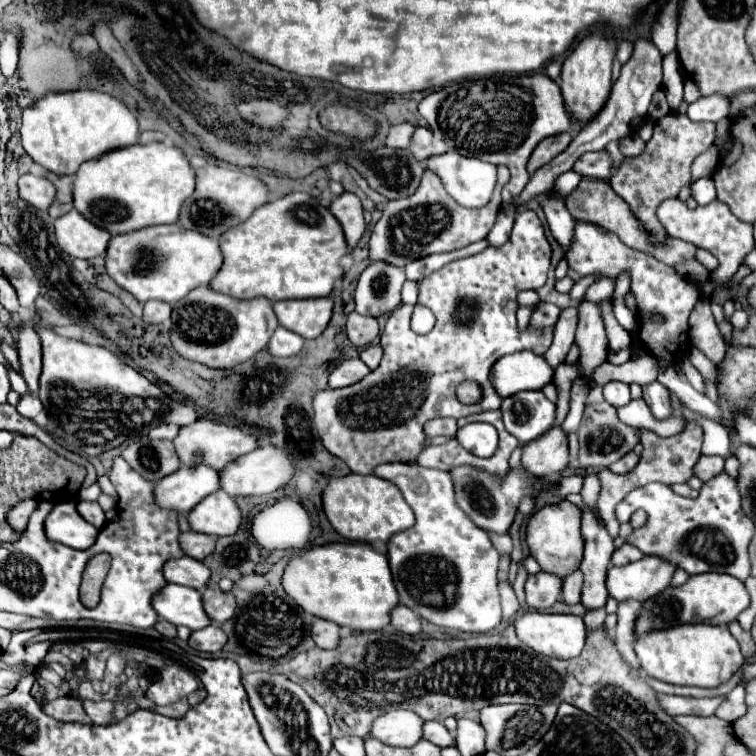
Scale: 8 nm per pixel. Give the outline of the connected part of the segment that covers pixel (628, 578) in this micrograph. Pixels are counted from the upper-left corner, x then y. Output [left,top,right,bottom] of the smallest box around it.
[606,555,676,601]

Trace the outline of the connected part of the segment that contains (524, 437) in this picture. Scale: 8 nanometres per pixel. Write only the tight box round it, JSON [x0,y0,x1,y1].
[500,391,556,445]

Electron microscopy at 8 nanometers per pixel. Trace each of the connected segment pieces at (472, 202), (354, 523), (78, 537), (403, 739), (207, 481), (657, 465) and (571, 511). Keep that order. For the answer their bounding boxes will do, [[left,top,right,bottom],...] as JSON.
[[426,151,498,207],[322,475,414,541],[44,501,98,549],[370,711,422,747],[154,465,218,511],[598,423,702,537],[526,501,584,577]]

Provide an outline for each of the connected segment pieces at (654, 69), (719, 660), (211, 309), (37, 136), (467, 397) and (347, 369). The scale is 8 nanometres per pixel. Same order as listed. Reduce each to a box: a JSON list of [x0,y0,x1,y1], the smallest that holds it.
[[516,41,662,205],[634,623,744,689],[170,287,278,369],[22,91,138,175],[456,381,480,403],[328,359,368,389]]

